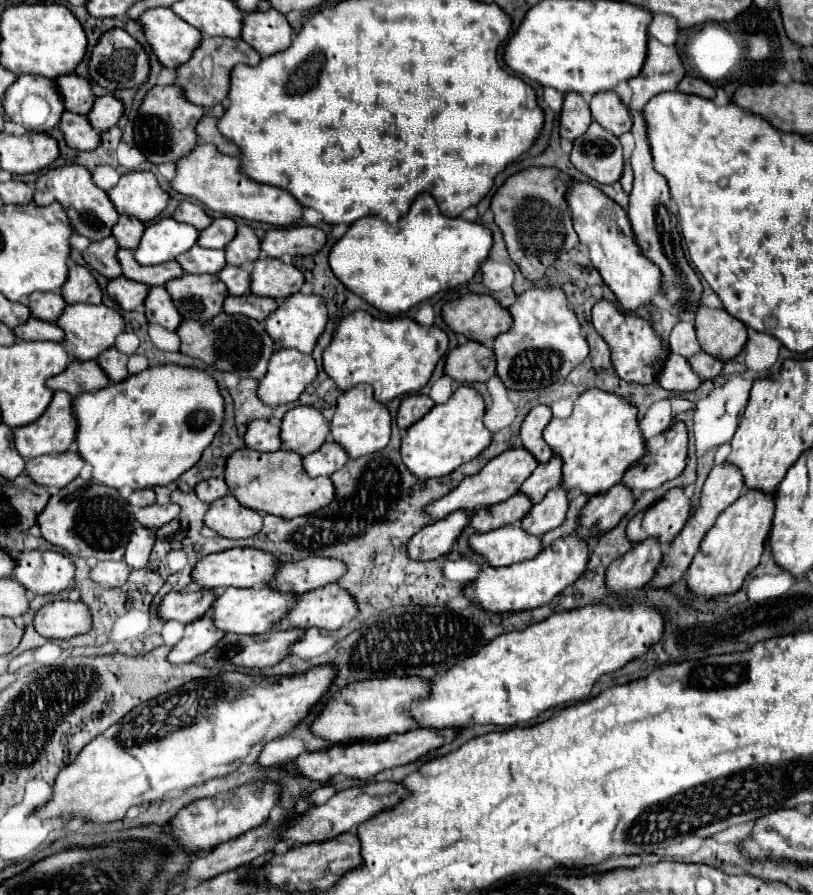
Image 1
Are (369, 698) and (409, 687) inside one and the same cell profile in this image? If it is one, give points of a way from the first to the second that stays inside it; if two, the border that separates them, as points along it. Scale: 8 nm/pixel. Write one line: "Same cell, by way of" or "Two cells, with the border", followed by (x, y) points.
Same cell, by way of (373, 695)

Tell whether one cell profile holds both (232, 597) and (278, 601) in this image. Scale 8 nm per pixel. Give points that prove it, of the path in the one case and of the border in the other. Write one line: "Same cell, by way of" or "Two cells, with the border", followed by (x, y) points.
Same cell, by way of (255, 602)

